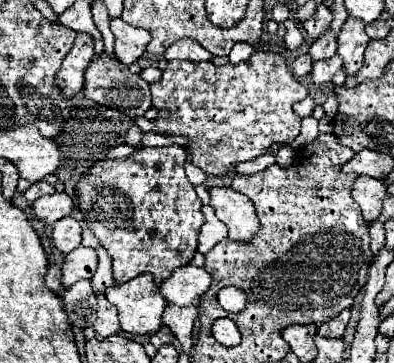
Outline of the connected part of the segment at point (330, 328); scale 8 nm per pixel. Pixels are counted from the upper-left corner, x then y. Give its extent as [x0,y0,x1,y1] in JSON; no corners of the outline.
[319,309,351,337]

